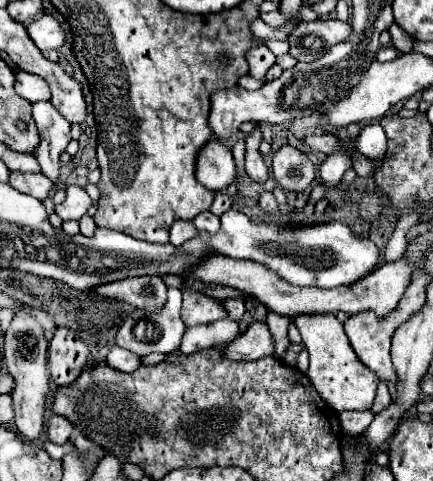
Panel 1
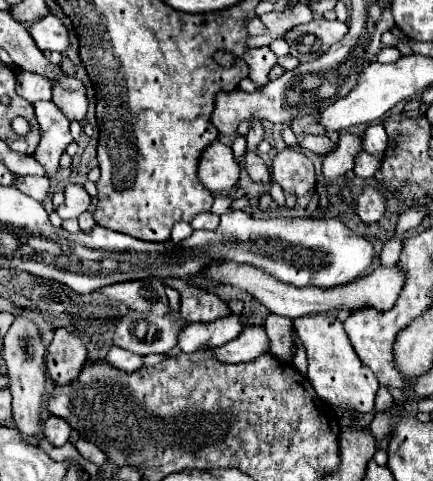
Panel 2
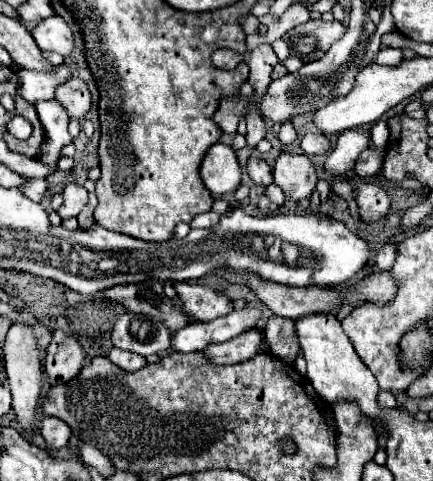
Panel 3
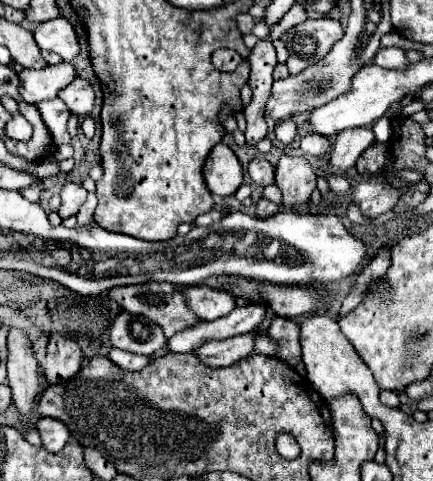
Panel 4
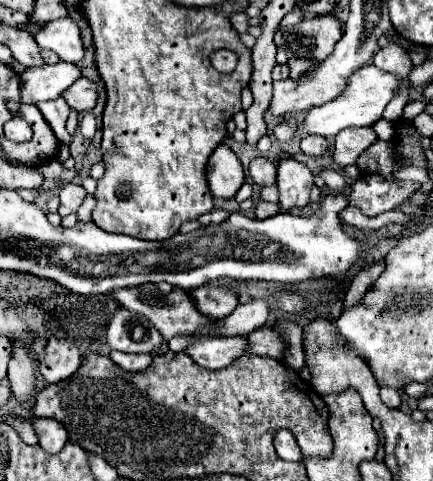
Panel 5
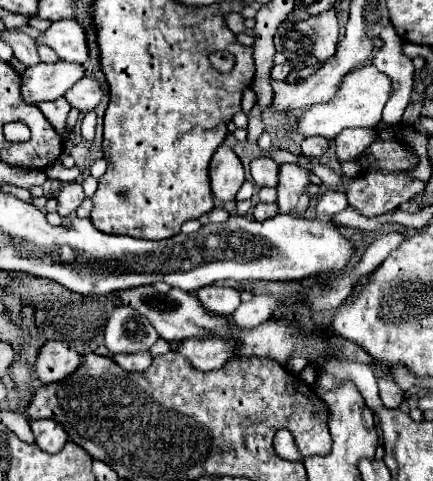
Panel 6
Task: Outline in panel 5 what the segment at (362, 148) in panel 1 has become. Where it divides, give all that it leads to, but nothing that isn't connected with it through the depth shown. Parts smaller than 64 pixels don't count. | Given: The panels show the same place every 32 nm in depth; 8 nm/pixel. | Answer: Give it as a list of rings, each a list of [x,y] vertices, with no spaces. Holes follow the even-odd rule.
[[[380,118],[380,120],[374,124],[374,132],[376,132],[378,140],[390,140],[390,138],[394,136],[394,124]]]

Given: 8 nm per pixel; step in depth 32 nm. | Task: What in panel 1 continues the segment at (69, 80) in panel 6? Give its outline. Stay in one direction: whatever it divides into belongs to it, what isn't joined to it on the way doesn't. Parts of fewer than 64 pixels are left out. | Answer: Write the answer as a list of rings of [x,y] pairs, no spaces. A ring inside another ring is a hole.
[[[24,70],[16,72],[16,86],[14,88],[16,88],[16,94],[26,98],[28,102],[40,102],[40,100],[50,98],[50,88],[48,88],[46,80],[36,74],[28,74]]]

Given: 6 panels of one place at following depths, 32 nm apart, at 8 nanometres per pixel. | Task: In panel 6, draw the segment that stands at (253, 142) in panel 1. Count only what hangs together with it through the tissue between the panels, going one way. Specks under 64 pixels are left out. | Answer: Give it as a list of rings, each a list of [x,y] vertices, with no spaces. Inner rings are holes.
[[[250,164],[250,174],[258,186],[278,184],[278,164]]]

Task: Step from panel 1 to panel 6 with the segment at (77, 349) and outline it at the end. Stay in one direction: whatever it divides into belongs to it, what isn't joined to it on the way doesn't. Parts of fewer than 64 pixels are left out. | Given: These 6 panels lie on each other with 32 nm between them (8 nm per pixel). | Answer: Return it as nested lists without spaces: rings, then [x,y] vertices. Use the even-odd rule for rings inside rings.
[[[50,340],[42,346],[36,360],[36,376],[44,382],[58,382],[70,376],[80,366],[80,354],[68,342]]]

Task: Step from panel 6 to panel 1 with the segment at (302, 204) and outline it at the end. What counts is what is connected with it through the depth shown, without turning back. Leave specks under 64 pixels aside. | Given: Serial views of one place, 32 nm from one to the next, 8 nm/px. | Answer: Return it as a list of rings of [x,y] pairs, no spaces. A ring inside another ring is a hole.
[[[284,144],[274,154],[272,172],[276,182],[284,190],[292,190],[292,192],[304,192],[306,188],[310,188],[316,176],[316,168],[310,162],[310,158],[290,144]]]

